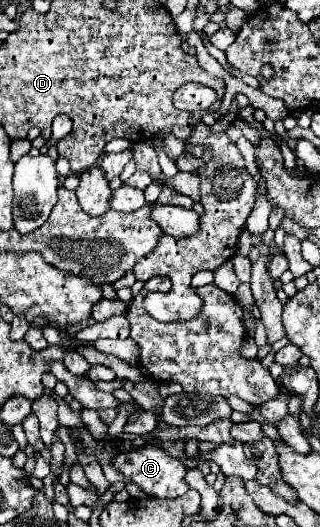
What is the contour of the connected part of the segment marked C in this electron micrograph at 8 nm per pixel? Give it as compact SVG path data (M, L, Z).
M145 445L139 449L133 449L129 453L119 453L113 459L113 465L129 479L133 481L143 493L151 497L179 497L189 491L189 485L185 483L185 467L179 463L179 459L167 455L159 445Z

